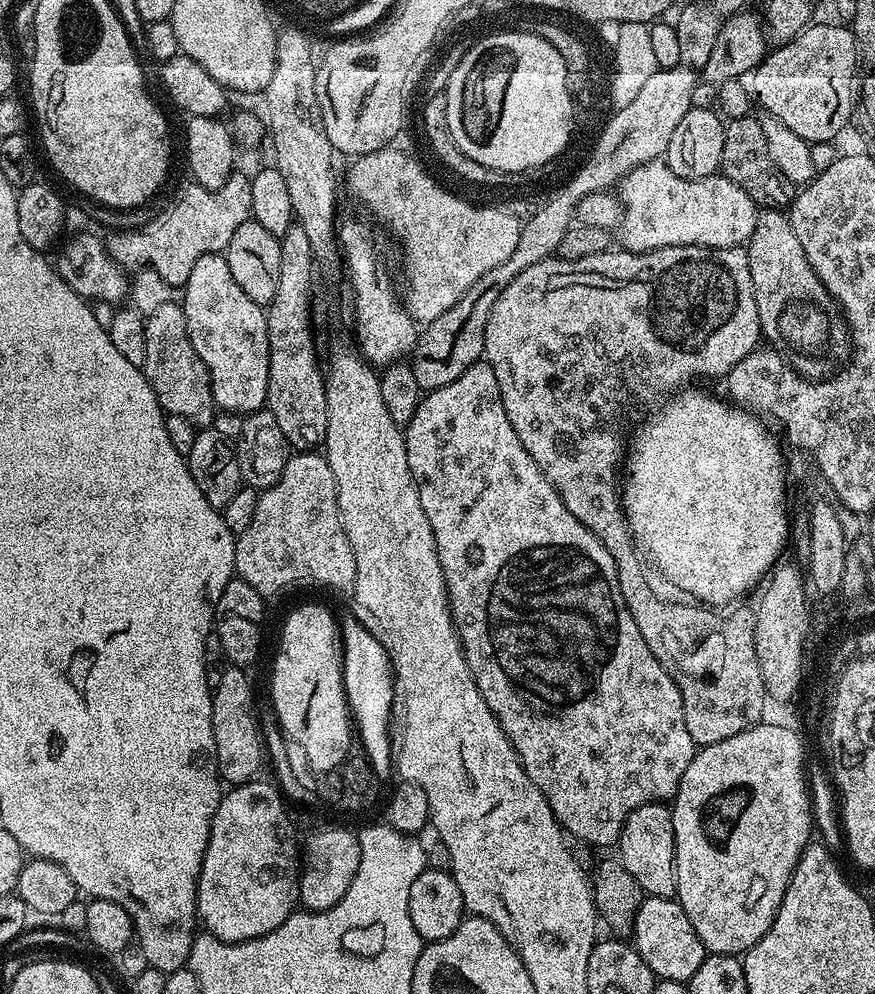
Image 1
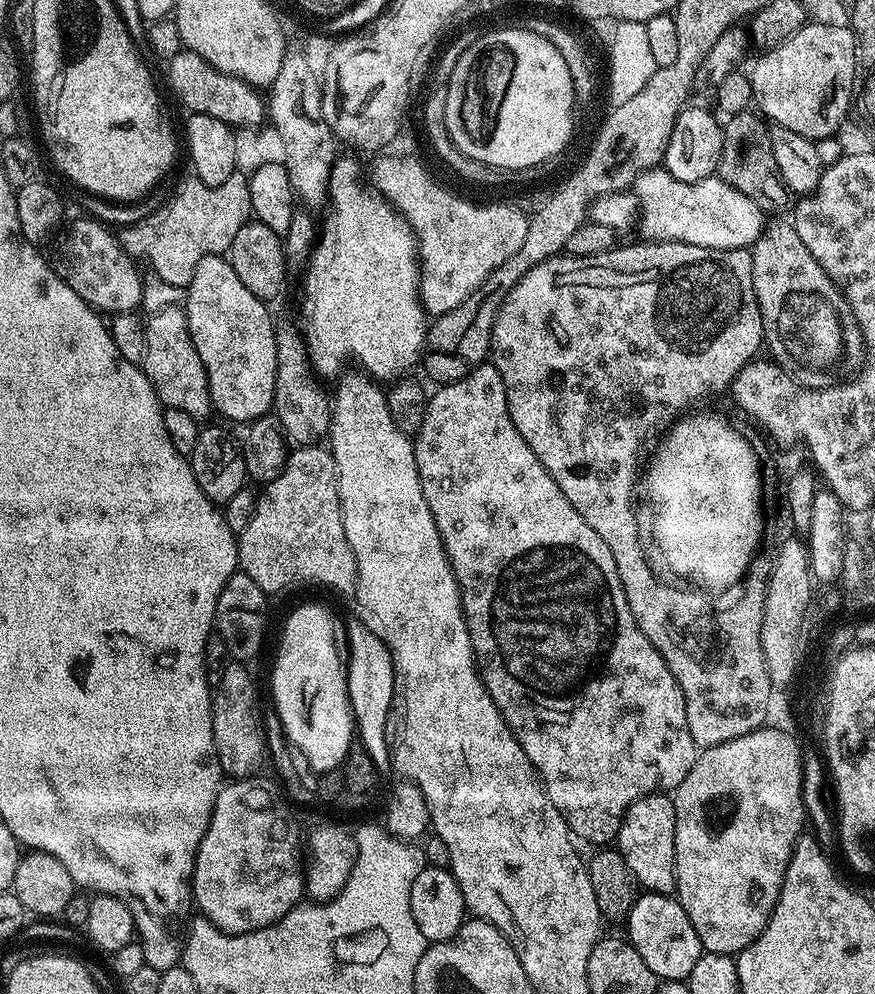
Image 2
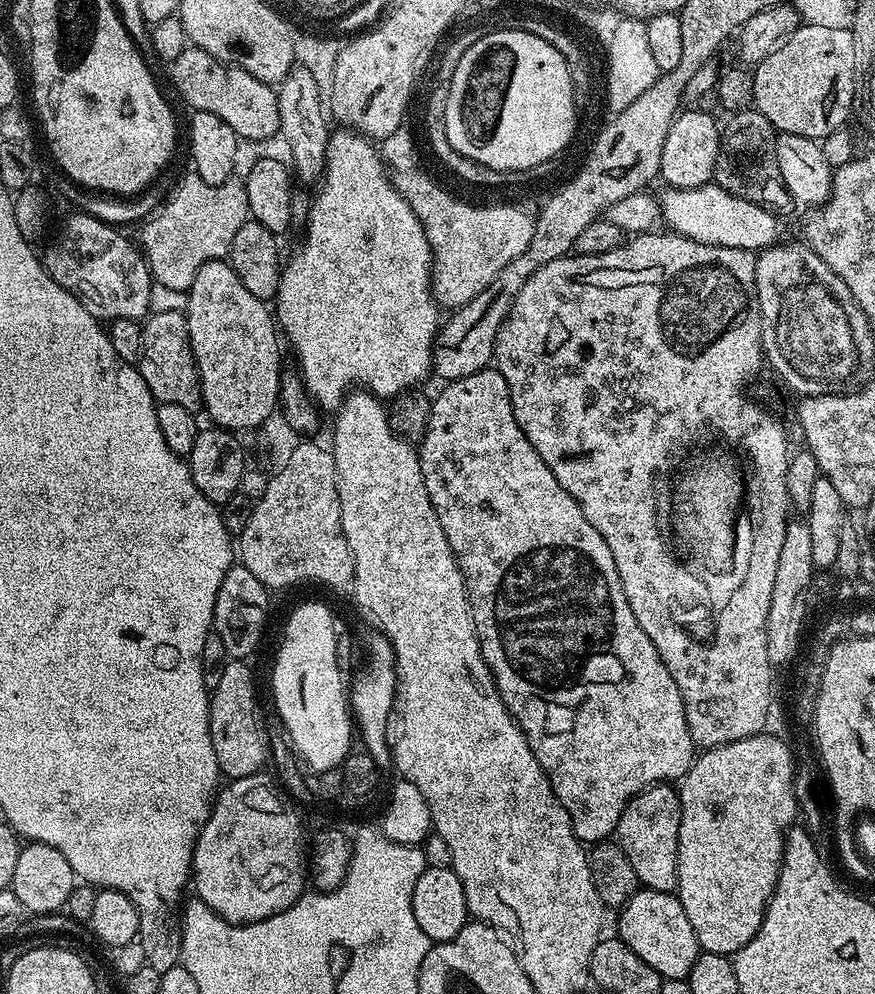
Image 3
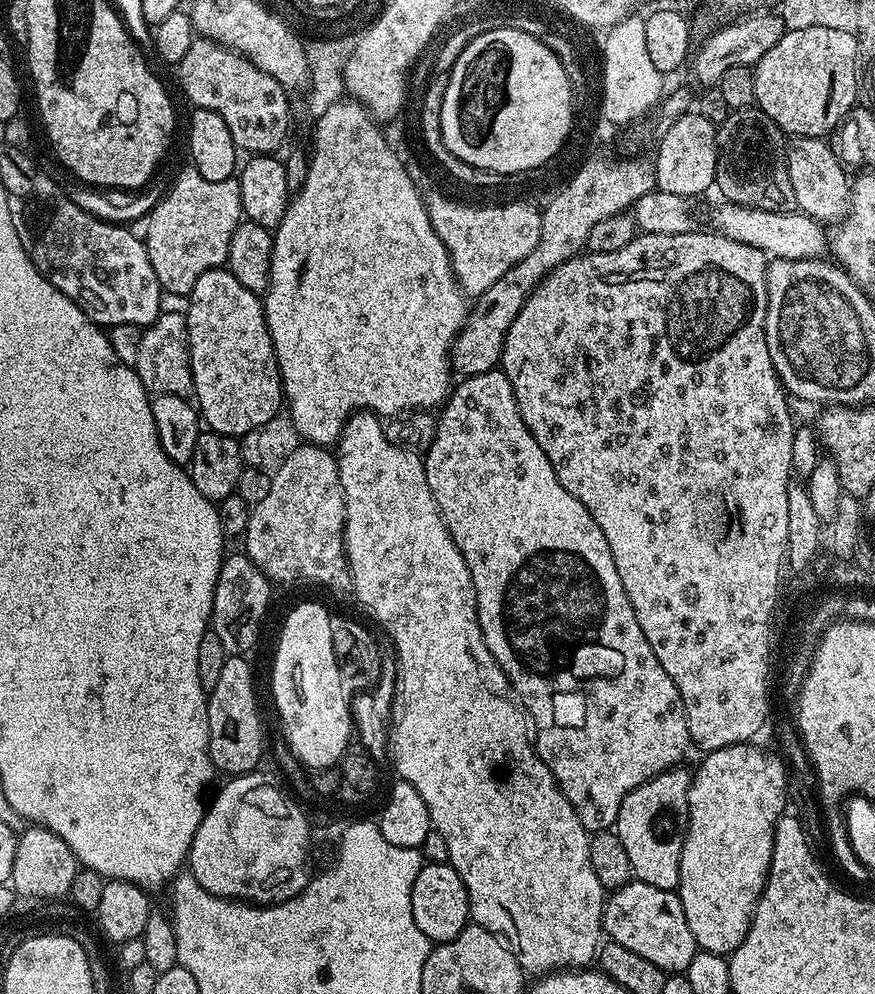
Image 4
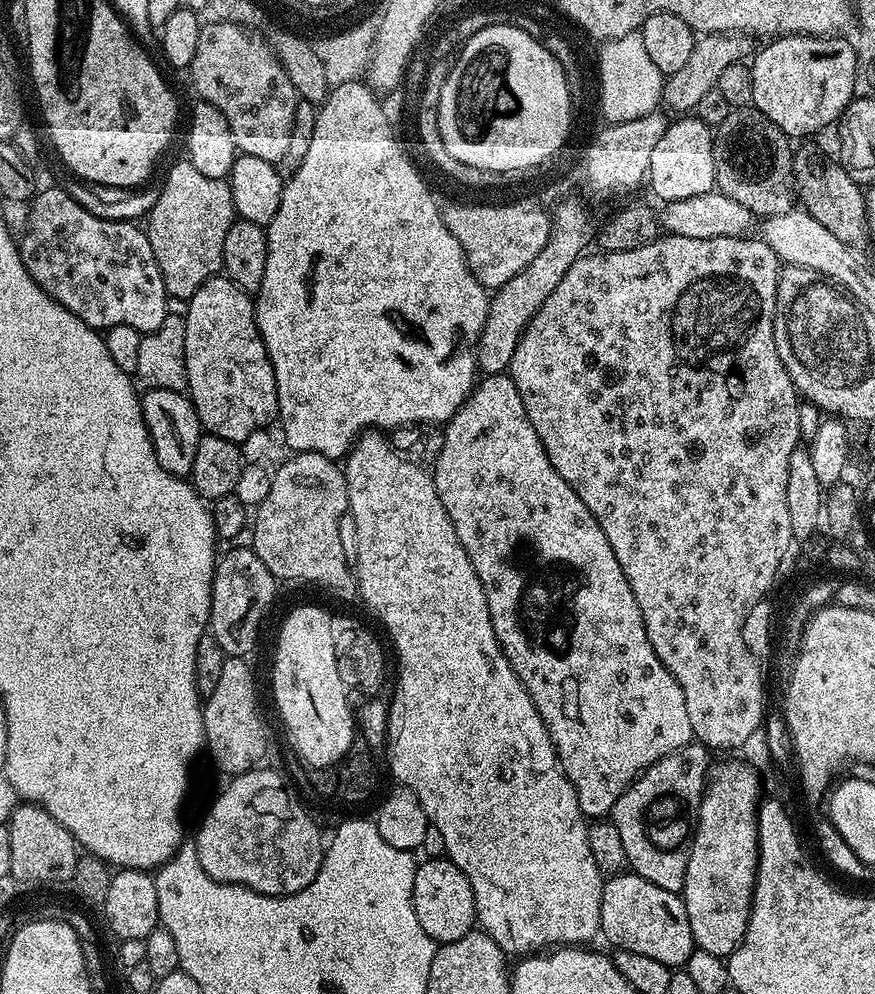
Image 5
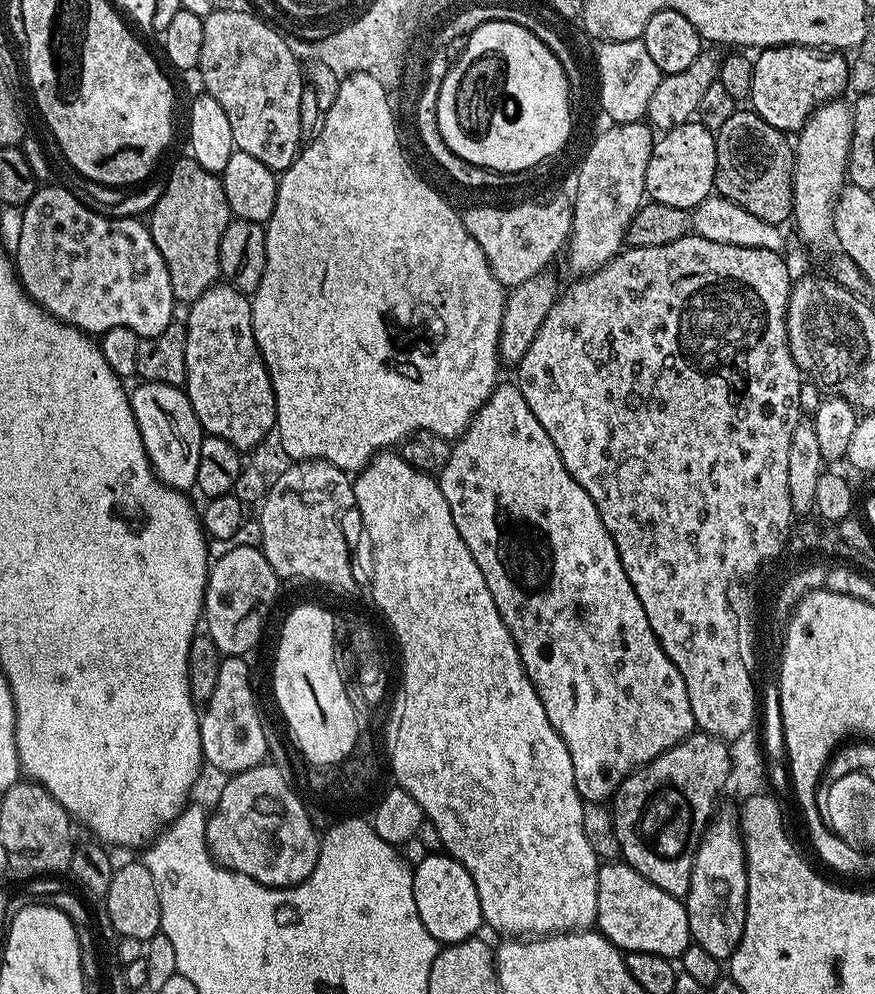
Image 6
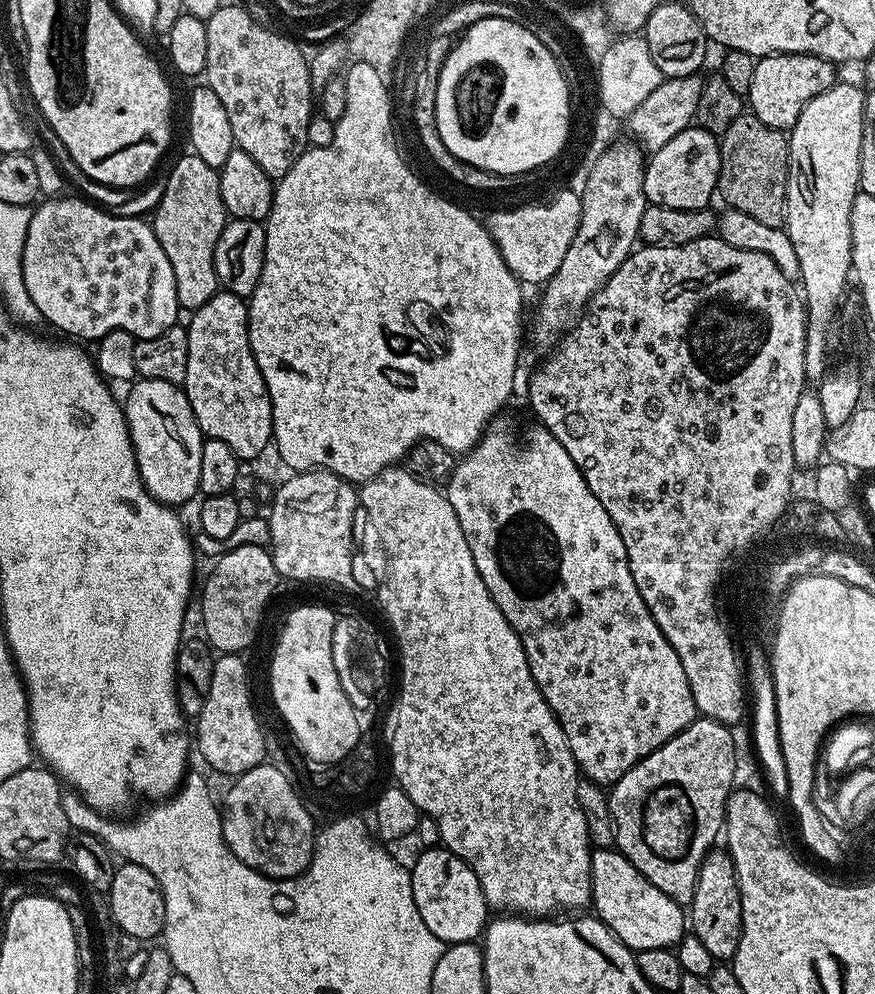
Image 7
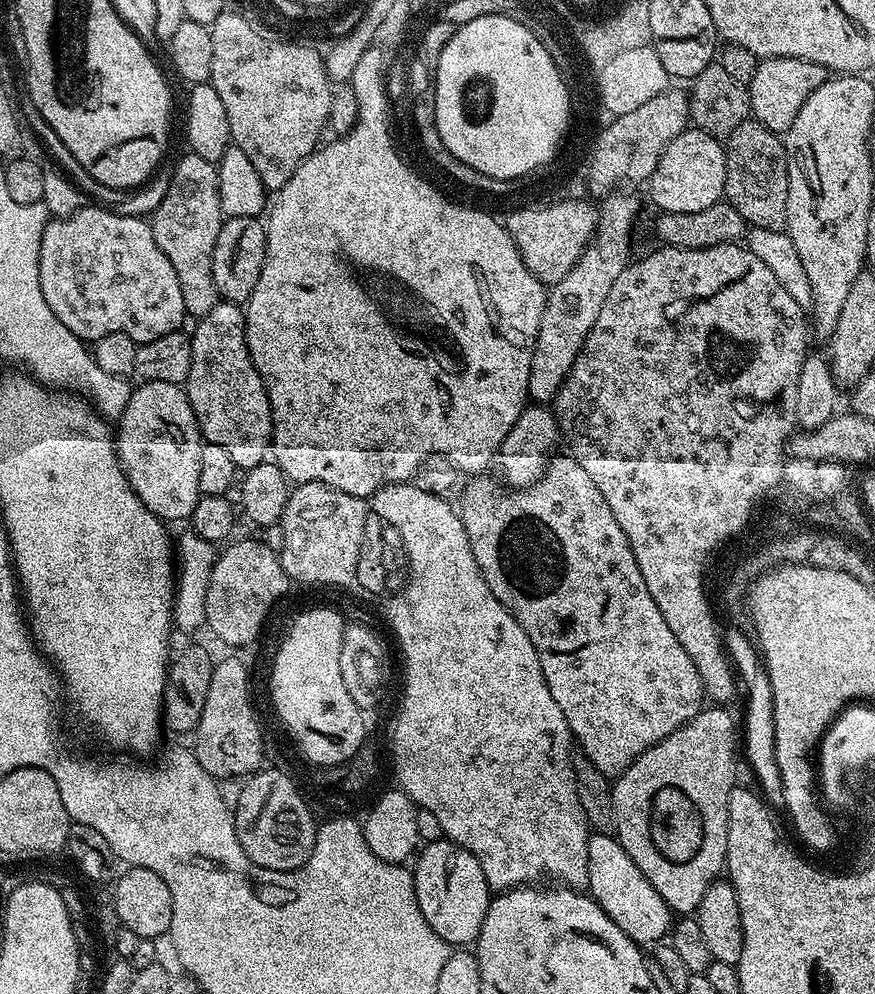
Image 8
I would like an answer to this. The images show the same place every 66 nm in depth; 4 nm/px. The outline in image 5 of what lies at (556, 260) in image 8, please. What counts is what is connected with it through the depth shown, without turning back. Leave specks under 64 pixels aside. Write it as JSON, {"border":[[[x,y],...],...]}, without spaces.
{"border":[[[452,208],[448,224],[464,241],[469,270],[488,290],[498,289],[510,282],[514,274],[524,272],[552,233],[552,218],[545,219],[540,212],[524,212],[524,208],[504,208],[504,212],[492,212],[492,208]]]}

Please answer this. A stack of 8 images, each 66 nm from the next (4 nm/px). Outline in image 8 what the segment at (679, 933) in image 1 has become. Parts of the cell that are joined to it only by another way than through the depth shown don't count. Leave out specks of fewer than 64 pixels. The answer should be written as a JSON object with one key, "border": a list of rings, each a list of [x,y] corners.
{"border":[[[600,830],[588,837],[588,882],[587,891],[606,910],[606,914],[622,930],[622,934],[630,937],[641,946],[652,946],[663,941],[671,933],[674,923],[672,909],[662,902],[662,894],[646,882],[646,874],[634,866],[630,854],[622,850],[615,835]]]}

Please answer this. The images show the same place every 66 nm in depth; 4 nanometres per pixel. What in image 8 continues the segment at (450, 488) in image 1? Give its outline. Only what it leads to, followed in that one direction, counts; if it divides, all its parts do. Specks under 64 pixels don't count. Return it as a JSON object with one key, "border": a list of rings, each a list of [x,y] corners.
{"border":[[[571,454],[563,455],[553,455],[544,469],[544,474],[529,488],[500,489],[488,474],[473,475],[469,479],[472,481],[469,484],[467,481],[459,493],[458,511],[462,526],[466,530],[466,538],[470,542],[470,550],[474,554],[474,562],[478,562],[482,578],[486,578],[486,586],[490,586],[490,594],[494,594],[494,598],[498,598],[498,602],[506,606],[506,610],[518,621],[522,630],[526,630],[530,642],[534,642],[534,650],[542,666],[542,678],[566,718],[573,741],[578,745],[579,751],[586,758],[590,758],[590,762],[594,762],[598,770],[602,770],[604,776],[615,778],[625,772],[647,748],[674,734],[674,730],[693,720],[702,711],[706,700],[704,683],[694,662],[690,662],[690,654],[682,650],[682,642],[674,638],[674,630],[666,626],[662,610],[658,610],[654,598],[650,598],[650,590],[646,590],[646,582],[642,582],[642,570],[638,570],[638,562],[634,562],[634,550],[630,550],[630,542],[626,542],[622,526],[614,522],[614,514],[610,514],[606,498],[602,498],[598,486],[594,486],[590,474],[582,470],[580,463]]]}

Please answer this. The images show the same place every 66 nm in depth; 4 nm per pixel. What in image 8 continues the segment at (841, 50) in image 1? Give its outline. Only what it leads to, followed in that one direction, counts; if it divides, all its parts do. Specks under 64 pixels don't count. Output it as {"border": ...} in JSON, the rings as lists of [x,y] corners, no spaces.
{"border":[[[770,56],[761,59],[756,65],[754,78],[748,84],[750,94],[751,115],[765,124],[768,129],[777,134],[787,133],[788,127],[798,118],[798,110],[829,79],[830,73],[818,62],[806,62],[802,58],[782,58]]]}

